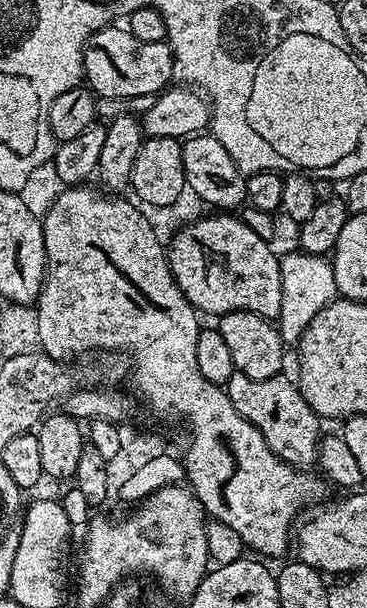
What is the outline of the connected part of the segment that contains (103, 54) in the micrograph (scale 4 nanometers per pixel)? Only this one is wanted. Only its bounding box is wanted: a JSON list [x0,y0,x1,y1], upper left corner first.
[83,24,174,99]

